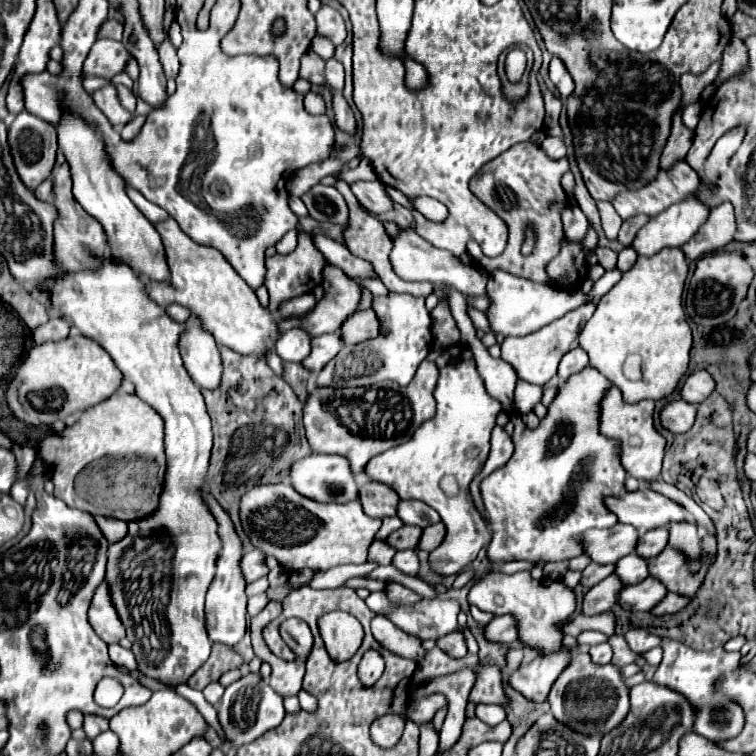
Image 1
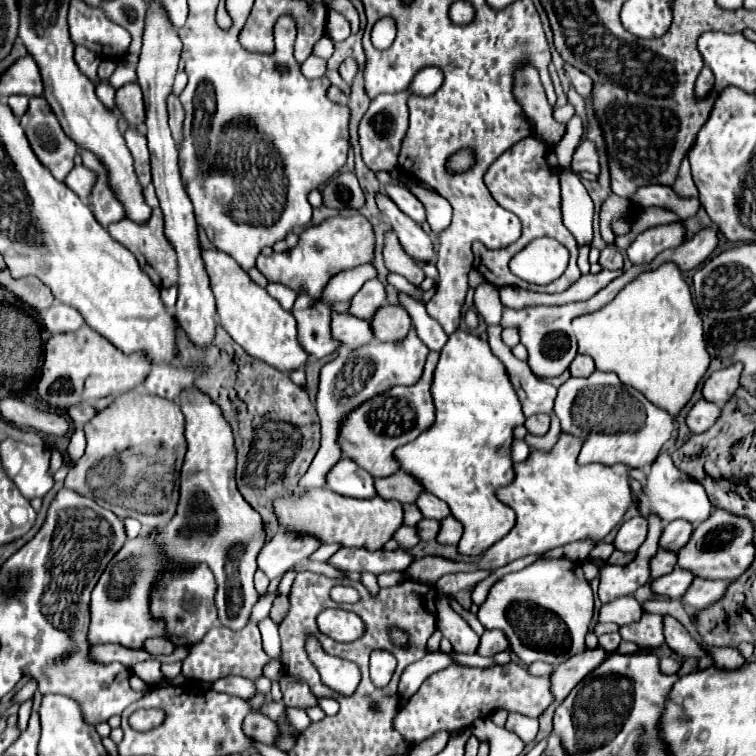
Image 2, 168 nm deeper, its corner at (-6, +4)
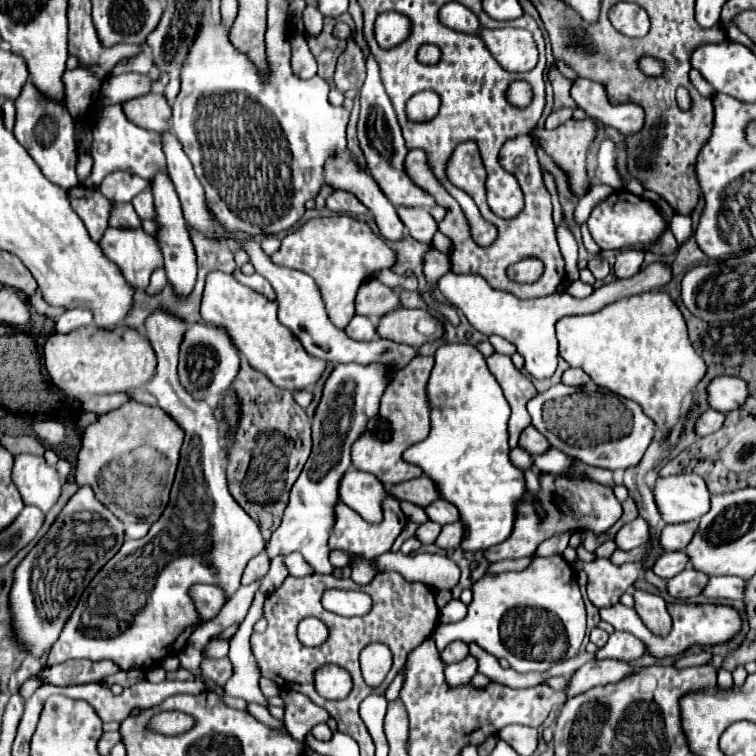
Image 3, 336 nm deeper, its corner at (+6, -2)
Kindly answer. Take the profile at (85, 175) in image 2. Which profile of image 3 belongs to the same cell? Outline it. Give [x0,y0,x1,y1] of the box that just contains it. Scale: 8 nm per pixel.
[80,105,166,189]

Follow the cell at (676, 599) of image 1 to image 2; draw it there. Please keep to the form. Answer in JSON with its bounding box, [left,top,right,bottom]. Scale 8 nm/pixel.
[682,577,730,609]

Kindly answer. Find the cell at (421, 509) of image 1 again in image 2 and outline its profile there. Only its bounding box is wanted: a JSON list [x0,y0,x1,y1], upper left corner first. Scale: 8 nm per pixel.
[416,491,450,521]

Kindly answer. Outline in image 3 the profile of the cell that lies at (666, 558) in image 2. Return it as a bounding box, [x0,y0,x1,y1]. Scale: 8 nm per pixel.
[652,551,688,579]

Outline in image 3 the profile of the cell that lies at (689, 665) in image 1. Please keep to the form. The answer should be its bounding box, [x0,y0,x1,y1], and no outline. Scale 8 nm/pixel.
[634,591,672,637]

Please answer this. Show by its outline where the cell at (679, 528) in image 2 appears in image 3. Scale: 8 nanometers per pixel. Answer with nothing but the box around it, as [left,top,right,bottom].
[660,521,698,551]

